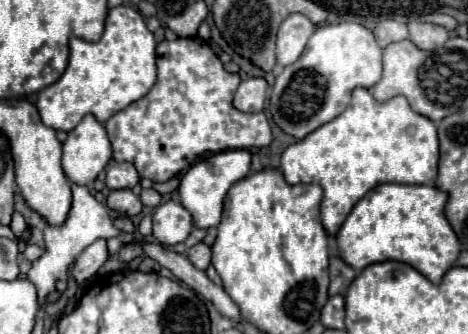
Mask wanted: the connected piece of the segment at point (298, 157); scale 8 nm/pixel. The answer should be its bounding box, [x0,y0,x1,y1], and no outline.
[280,88,438,236]

